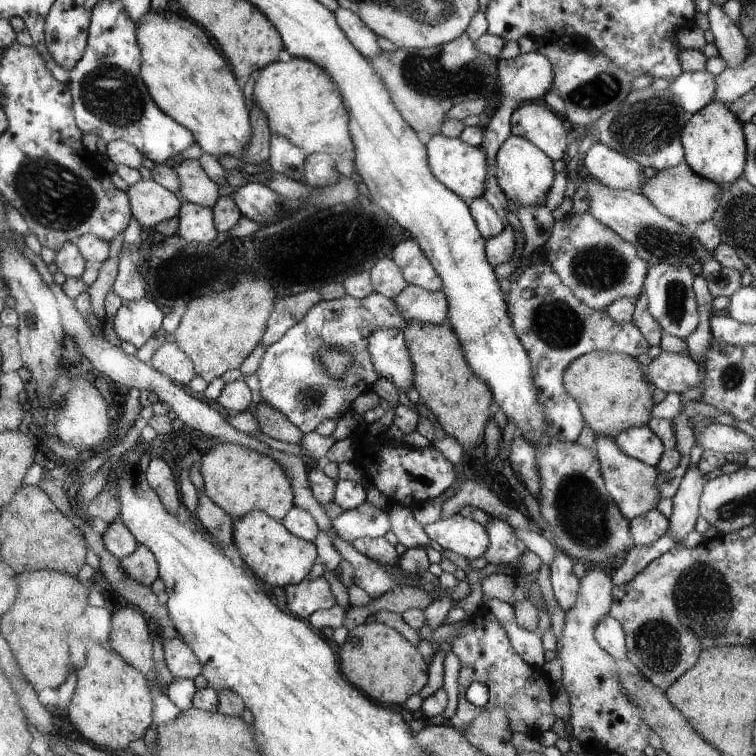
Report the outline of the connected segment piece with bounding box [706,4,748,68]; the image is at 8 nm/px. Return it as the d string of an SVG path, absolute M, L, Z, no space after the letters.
M712 4L706 16L710 21L713 44L719 51L718 56L728 64L727 68L744 62L748 58L745 37L736 23L724 12L723 6Z

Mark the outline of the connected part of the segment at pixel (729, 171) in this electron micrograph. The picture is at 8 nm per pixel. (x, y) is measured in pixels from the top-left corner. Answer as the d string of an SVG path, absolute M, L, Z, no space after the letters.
M711 101L698 110L683 131L683 146L687 152L685 161L696 174L714 181L715 184L730 186L746 171L747 142L743 124L726 105Z

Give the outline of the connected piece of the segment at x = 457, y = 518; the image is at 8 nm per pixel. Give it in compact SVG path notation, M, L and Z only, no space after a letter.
M459 513L425 526L424 531L442 549L451 550L469 561L483 557L490 544L487 528Z

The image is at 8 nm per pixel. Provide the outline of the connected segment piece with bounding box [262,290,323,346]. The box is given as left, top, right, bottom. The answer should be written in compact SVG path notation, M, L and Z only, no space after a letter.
M308 290L277 300L264 330L262 340L264 346L272 346L278 342L292 326L296 326L306 316L306 312L322 301L318 290Z

